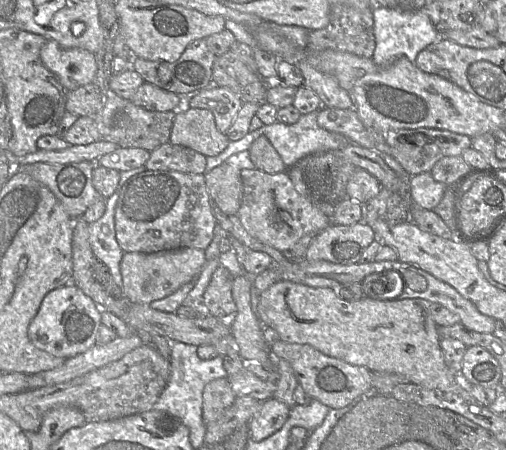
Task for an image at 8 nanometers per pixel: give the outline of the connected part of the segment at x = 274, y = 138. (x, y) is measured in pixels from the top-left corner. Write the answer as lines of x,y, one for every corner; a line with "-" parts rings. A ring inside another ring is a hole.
318,111
309,114
301,115
299,120
291,125
280,122
275,122
270,125
263,125
259,129
249,132
246,136
238,141
230,141
227,148
217,156
207,157
206,173
213,168
223,164
230,156
238,154
243,151
249,151
251,145
260,136
265,136
280,155
287,170
295,166
301,159
317,152
324,152
330,150
341,150
346,144
350,143
344,136
331,133
319,127
317,123

